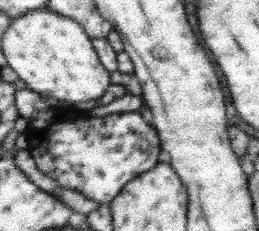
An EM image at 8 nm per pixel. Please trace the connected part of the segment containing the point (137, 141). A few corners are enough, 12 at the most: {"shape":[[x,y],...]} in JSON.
{"shape":[[16,106],[27,152],[59,186],[110,204],[159,163],[139,111]]}

